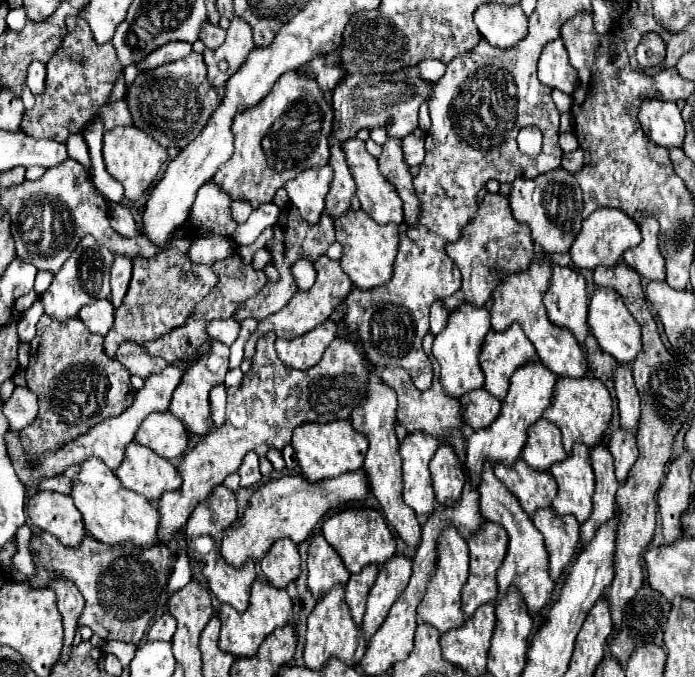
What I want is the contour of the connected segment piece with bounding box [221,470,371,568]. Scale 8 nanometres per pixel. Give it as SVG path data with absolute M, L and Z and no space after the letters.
M357 470L341 474L337 478L327 478L321 482L309 482L305 476L283 476L277 480L265 482L251 496L245 514L233 522L233 526L225 528L221 540L221 556L227 564L241 568L243 564L259 562L271 544L279 538L291 538L295 544L305 542L319 520L331 510L341 508L349 502L363 502L371 492L365 470Z

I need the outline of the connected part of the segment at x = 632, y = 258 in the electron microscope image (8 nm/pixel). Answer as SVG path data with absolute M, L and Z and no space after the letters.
M643 220L639 224L643 242L623 254L623 260L647 280L665 280L665 258L659 250L659 224L657 220Z

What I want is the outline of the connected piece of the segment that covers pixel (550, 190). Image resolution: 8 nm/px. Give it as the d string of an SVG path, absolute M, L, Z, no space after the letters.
M557 168L553 172L545 172L545 174L537 176L533 180L517 178L513 182L509 200L511 200L513 216L519 222L529 224L535 244L539 244L547 254L553 254L553 252L567 254L569 252L569 244L573 244L575 236L581 230L581 222L583 222L581 188L577 184L573 184L571 172Z

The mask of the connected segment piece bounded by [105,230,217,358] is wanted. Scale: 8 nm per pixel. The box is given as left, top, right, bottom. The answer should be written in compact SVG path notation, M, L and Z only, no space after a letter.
M179 230L169 244L169 250L157 254L155 258L135 258L133 260L133 278L129 290L115 310L115 322L105 336L105 352L107 356L115 356L115 350L121 342L137 342L145 344L149 340L157 340L169 334L173 328L185 324L185 320L193 314L197 302L215 286L217 276L211 266L191 264L187 258L187 248L191 240L191 232Z

